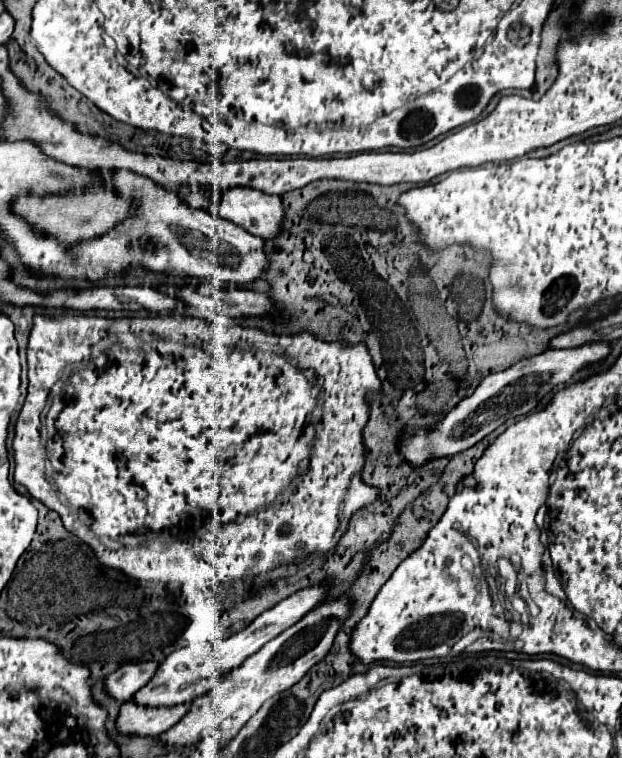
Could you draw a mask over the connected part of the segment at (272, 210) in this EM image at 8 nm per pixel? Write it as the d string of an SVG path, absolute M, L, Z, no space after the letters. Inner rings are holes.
M228 188L220 194L218 216L230 220L254 236L272 238L284 214L280 196L264 194L256 188Z

